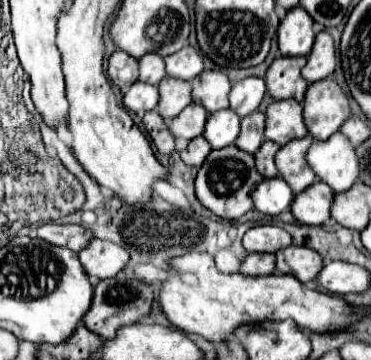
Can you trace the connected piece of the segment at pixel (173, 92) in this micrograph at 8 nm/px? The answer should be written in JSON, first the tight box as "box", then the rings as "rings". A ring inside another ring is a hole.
{"box":[159,78,191,120],"rings":[[[163,78],[159,84],[159,114],[173,120],[185,106],[191,104],[191,82],[179,78]]]}

